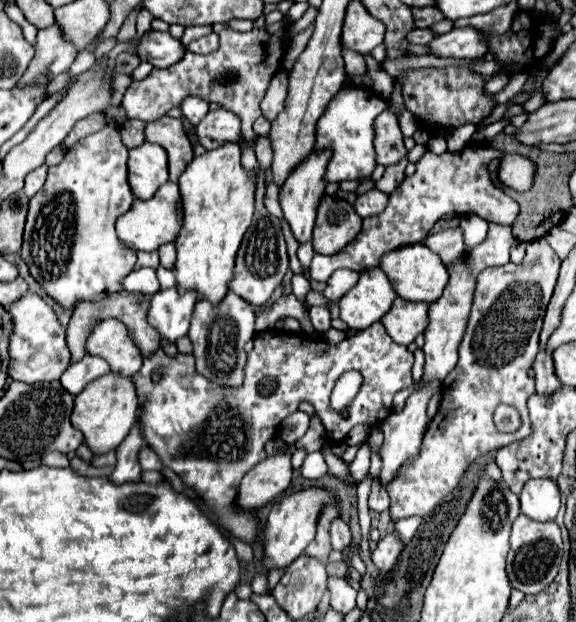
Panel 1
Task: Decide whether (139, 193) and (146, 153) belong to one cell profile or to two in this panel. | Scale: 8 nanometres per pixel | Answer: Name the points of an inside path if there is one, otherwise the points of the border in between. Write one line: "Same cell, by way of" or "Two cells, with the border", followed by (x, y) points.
Same cell, by way of (143, 188)

